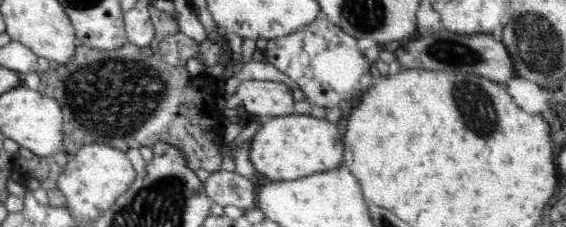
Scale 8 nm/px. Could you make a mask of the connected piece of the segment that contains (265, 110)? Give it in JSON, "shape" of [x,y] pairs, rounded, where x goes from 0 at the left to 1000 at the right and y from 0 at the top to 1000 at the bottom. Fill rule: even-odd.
{"shape":[[[431,352],[417,410],[398,441],[403,476],[417,476],[424,458],[435,476],[436,529],[443,520],[468,529],[488,511],[518,502],[518,405],[514,379],[500,361]]]}

